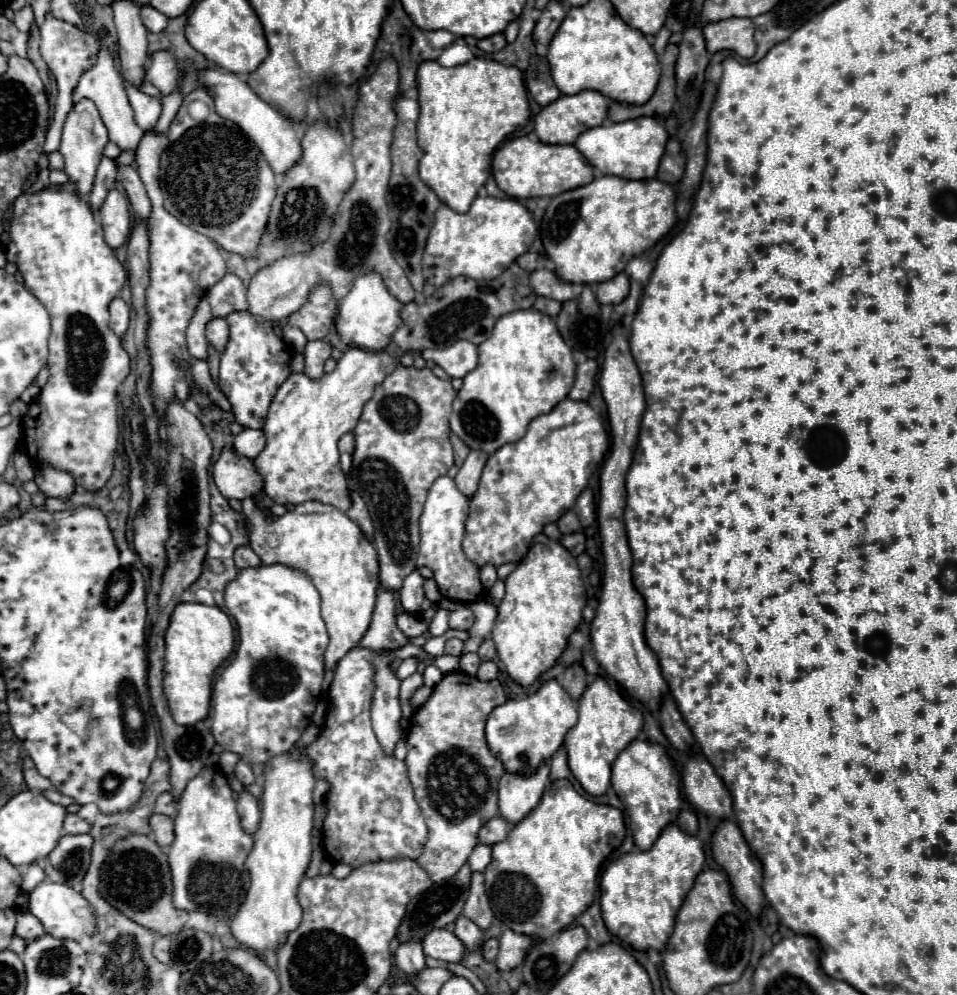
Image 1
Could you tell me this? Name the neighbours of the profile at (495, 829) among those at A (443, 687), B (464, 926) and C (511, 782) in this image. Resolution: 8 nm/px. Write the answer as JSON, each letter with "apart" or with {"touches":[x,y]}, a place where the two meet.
{"A":{"touches":[481,827]},"B":"apart","C":{"touches":[505,820]}}

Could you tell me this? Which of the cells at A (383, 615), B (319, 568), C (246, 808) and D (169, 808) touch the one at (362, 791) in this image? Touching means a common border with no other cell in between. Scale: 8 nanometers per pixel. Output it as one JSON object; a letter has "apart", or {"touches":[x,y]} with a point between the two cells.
{"A":{"touches":[373,648]},"B":{"touches":[346,654]},"C":"apart","D":"apart"}

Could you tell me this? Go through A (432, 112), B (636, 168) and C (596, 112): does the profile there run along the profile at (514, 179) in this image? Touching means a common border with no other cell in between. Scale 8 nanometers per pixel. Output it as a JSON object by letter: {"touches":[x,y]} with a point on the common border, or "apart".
{"A":{"touches":[493,155]},"B":{"touches":[585,158]},"C":{"touches":[552,144]}}

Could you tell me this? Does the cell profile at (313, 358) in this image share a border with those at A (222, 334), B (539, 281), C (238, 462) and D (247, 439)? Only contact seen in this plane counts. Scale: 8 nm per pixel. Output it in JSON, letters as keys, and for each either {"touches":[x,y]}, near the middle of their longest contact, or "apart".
{"A":"apart","B":"apart","C":"apart","D":"apart"}

